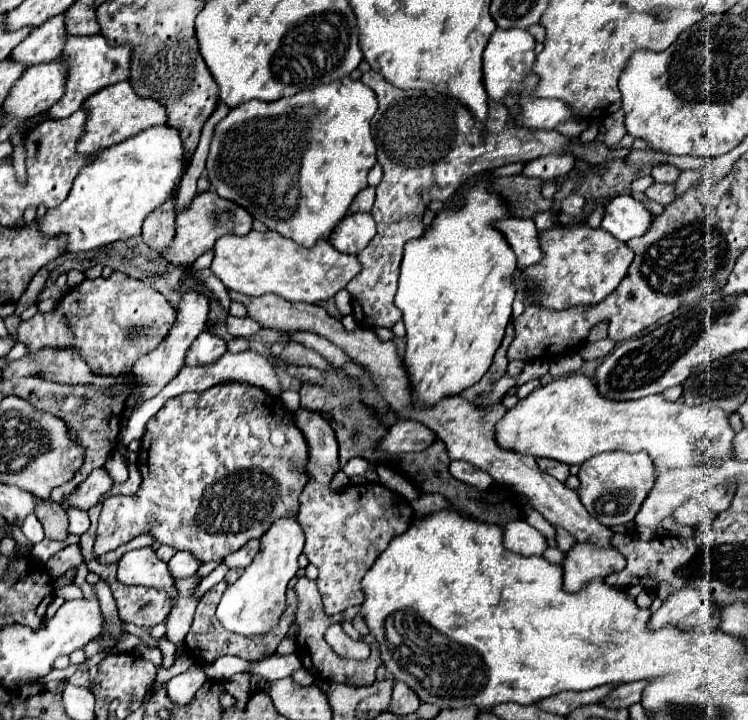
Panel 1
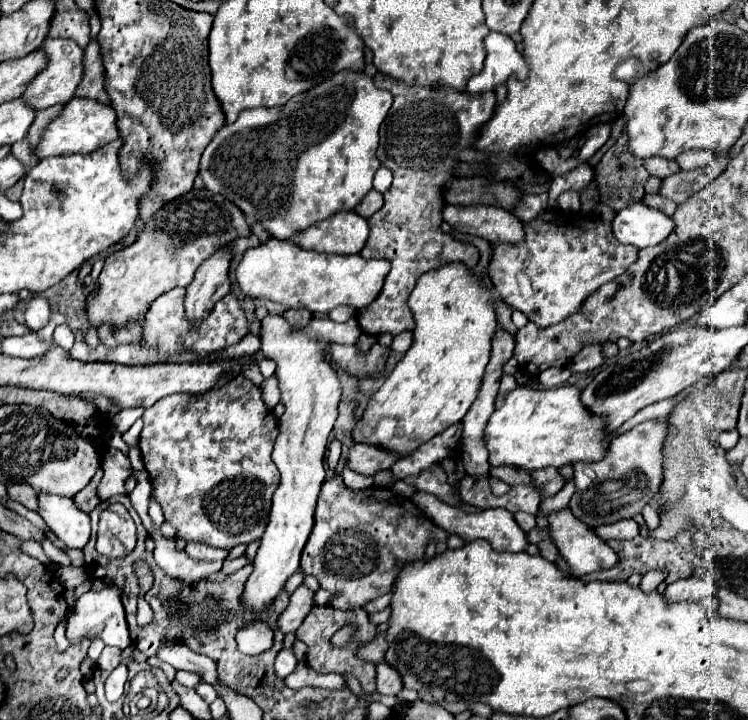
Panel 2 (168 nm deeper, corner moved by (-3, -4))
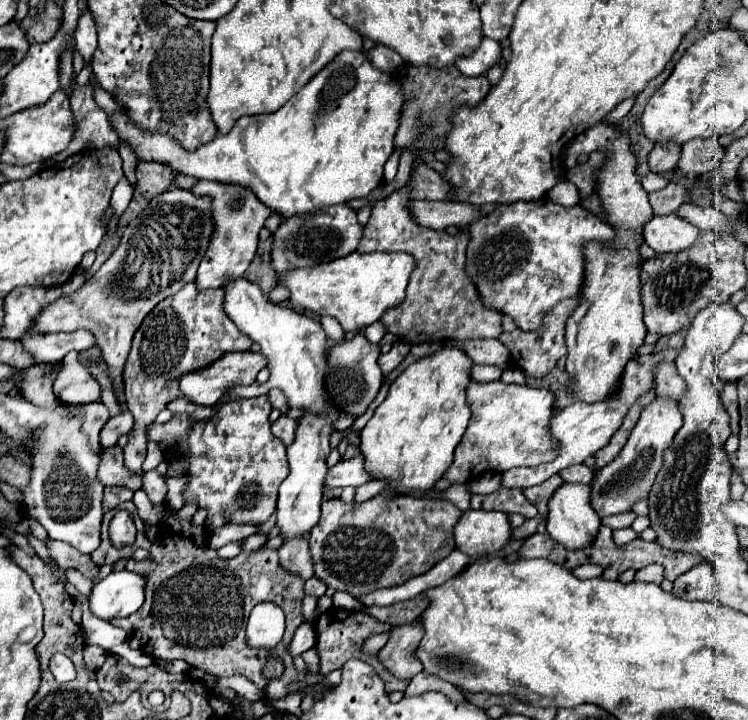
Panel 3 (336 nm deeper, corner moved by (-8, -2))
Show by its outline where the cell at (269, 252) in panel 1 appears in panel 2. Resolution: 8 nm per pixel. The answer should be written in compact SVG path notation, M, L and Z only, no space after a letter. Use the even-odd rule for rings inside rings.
M268 240L258 248L246 250L236 278L240 290L252 298L266 298L286 308L304 306L312 314L326 314L336 306L350 306L356 312L370 306L382 286L384 278L390 272L390 262L386 260L364 260L360 254L354 256L336 256L336 254L316 254L302 250L286 240Z

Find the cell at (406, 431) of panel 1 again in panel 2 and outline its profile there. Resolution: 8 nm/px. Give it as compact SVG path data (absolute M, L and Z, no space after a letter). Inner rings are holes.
M354 444L344 458L344 464L362 476L374 476L380 470L390 470L394 462L394 454L368 444Z

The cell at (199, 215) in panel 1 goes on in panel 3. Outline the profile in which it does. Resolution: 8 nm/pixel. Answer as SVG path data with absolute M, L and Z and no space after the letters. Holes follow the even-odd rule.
M181 188L155 196L147 208L127 224L119 246L99 272L77 292L51 302L41 312L37 326L31 332L75 332L81 328L93 332L97 346L103 350L103 358L109 364L111 380L117 388L117 402L123 406L121 374L135 330L157 302L195 280L197 266L207 252L213 232L215 220L211 220L211 196L199 198L197 194L191 194L191 190Z

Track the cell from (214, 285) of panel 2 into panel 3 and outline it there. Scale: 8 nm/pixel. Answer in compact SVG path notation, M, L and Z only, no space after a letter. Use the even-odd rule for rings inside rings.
M199 180L193 192L197 196L203 196L203 194L213 196L213 218L217 224L215 234L211 238L211 246L207 248L199 264L195 284L199 286L199 290L221 288L227 282L231 282L235 276L243 276L245 270L249 268L255 256L255 250L257 250L259 230L263 228L263 222L269 218L271 210L263 206L251 190L241 188L241 186L227 186L227 184L219 184L213 180Z

